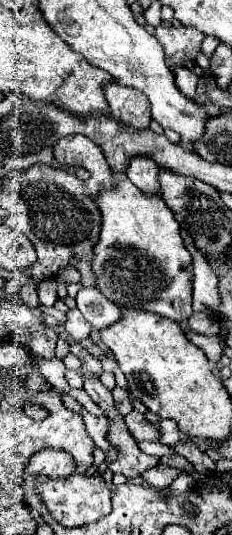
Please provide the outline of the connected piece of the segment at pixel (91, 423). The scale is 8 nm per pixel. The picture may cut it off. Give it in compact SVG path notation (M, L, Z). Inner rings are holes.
M88 411L82 417L84 417L86 429L88 429L92 441L106 453L108 461L114 461L116 459L116 447L110 445L110 441L108 441L108 421L106 421L106 417L96 417L96 415L90 415Z

